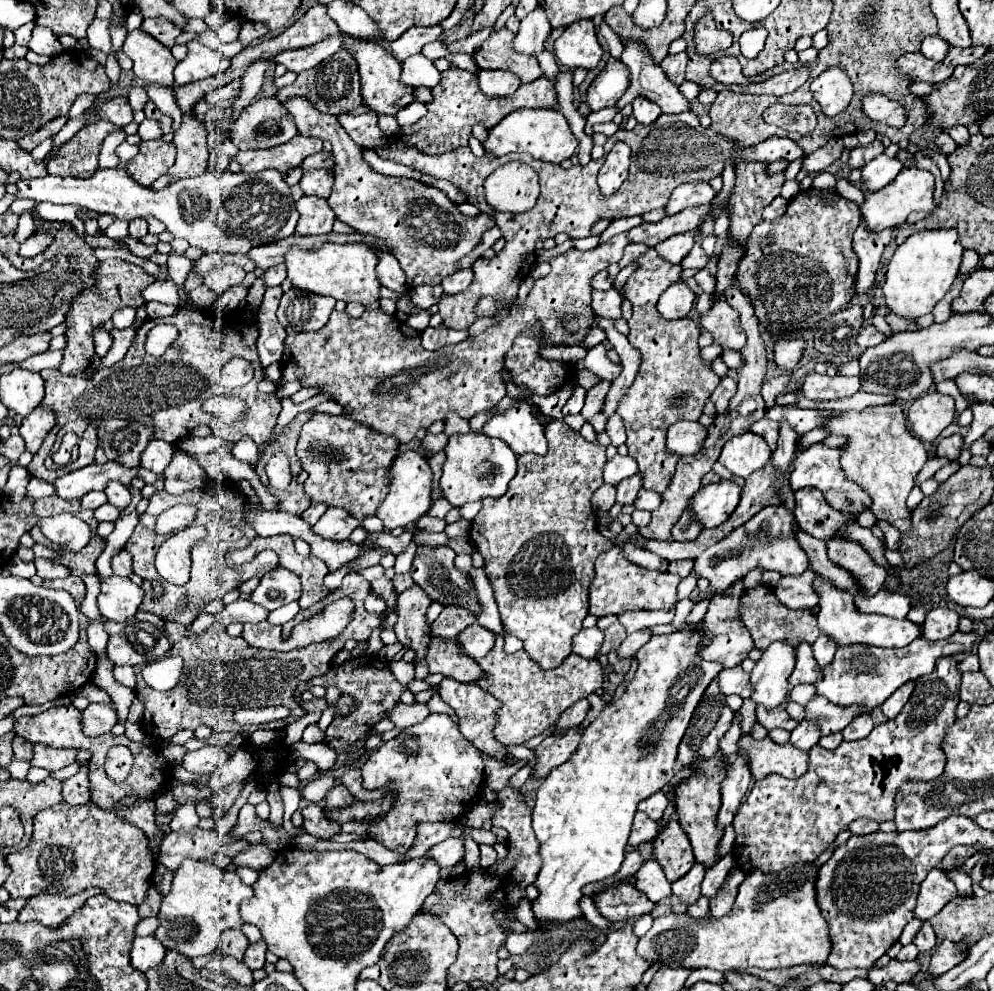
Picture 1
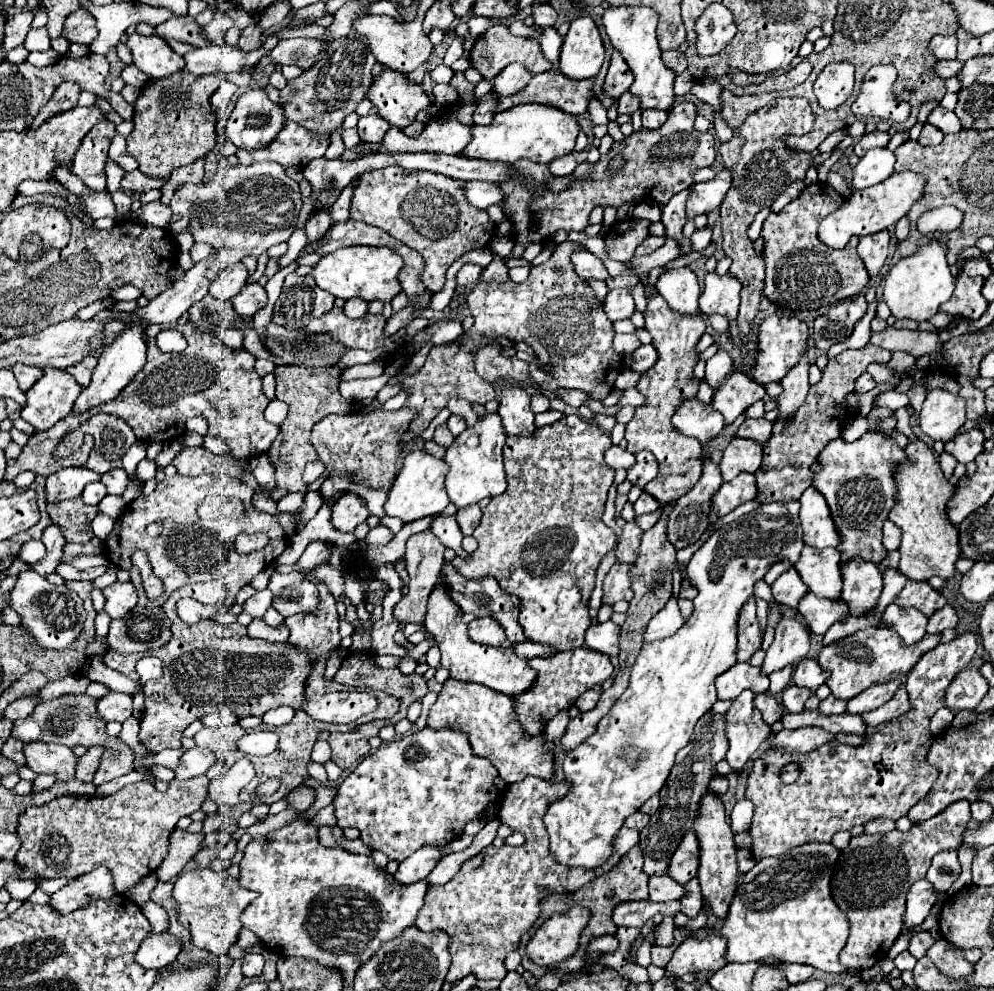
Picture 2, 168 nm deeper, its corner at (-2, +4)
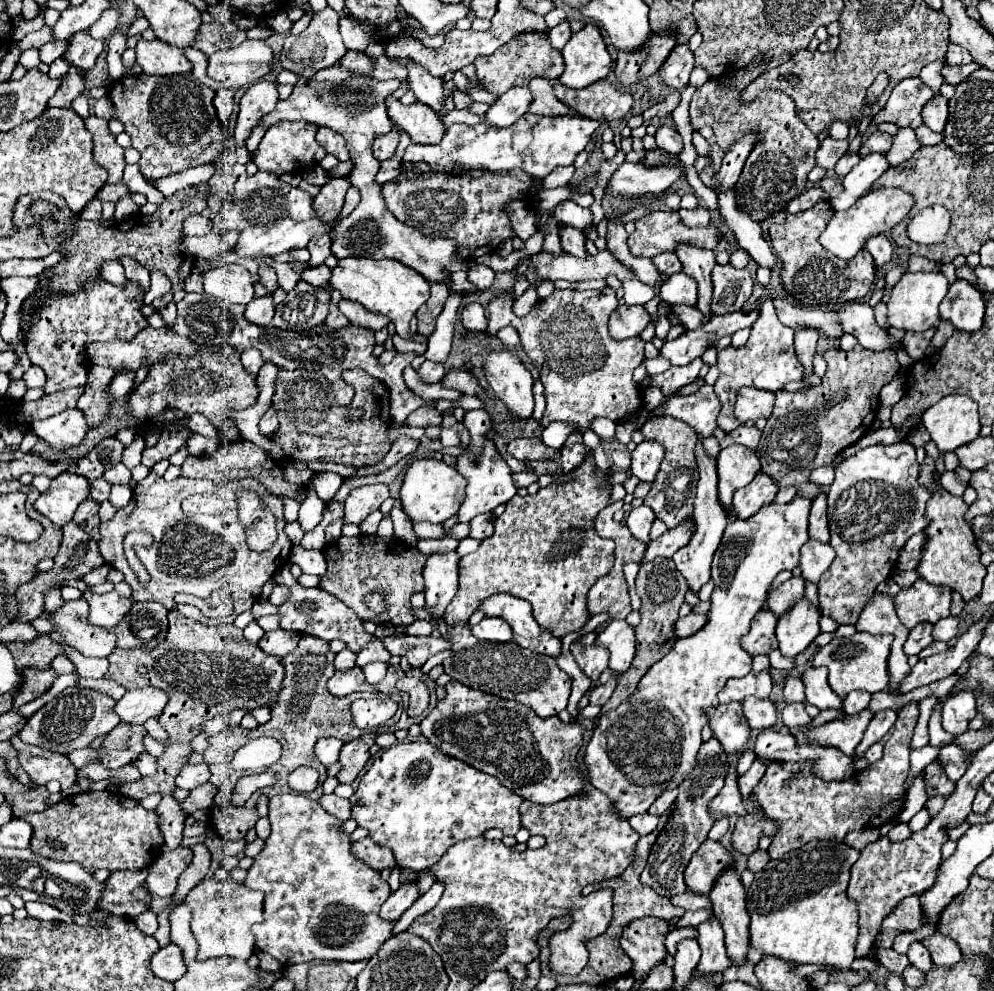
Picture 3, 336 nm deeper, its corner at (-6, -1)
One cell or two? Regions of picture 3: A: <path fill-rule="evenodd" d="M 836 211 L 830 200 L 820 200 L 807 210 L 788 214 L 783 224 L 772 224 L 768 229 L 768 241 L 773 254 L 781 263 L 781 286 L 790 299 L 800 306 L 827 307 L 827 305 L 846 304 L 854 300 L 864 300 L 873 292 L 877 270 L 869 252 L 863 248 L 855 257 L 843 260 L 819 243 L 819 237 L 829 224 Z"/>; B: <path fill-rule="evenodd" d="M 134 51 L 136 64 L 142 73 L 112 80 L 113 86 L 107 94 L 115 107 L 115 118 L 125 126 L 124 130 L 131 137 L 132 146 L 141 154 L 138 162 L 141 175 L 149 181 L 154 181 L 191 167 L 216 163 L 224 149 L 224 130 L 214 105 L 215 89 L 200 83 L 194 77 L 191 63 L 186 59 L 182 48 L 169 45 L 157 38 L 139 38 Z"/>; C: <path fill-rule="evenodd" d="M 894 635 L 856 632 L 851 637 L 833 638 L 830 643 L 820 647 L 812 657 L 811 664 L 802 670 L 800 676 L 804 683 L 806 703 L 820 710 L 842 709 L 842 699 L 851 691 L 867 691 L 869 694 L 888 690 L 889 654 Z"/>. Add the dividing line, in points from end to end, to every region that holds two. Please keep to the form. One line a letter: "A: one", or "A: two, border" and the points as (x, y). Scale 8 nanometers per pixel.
A: one
B: two, border (142, 71), (144, 74), (152, 75), (191, 72)
C: two, border (810, 664), (815, 666), (822, 665), (827, 669), (828, 684), (841, 699)

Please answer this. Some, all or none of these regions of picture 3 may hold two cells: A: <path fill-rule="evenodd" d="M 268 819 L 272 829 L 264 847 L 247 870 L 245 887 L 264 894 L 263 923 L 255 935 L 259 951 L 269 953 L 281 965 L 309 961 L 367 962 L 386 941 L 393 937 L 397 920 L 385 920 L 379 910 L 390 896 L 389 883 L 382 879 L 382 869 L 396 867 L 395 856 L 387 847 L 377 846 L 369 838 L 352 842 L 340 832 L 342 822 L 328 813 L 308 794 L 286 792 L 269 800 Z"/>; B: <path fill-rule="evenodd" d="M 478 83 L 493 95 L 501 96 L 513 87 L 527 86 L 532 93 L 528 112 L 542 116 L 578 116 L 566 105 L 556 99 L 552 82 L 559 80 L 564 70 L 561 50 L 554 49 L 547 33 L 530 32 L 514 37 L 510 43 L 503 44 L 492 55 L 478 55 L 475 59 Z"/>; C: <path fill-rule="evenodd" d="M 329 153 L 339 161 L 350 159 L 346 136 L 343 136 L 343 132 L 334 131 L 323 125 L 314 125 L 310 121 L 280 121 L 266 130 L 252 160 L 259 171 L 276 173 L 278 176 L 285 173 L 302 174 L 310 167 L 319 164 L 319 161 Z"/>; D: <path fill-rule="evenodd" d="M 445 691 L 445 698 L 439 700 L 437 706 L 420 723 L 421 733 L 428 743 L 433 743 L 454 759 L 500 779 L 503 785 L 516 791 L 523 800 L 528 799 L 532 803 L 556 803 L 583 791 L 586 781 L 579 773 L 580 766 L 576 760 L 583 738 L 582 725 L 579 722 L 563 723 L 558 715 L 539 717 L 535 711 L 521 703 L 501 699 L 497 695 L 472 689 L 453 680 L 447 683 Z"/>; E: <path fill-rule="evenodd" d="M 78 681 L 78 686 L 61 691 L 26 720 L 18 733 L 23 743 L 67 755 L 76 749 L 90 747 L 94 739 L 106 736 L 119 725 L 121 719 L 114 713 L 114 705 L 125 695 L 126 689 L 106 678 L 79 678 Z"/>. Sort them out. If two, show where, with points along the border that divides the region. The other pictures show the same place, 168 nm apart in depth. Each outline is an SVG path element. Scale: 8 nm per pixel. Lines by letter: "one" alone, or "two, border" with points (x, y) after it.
A: two, border (352, 842), (349, 845), (350, 852), (380, 871)
B: two, border (552, 81), (541, 76), (534, 76), (527, 85)
C: two, border (318, 126), (314, 138), (327, 153)
D: one
E: two, border (77, 686), (99, 690), (116, 701)

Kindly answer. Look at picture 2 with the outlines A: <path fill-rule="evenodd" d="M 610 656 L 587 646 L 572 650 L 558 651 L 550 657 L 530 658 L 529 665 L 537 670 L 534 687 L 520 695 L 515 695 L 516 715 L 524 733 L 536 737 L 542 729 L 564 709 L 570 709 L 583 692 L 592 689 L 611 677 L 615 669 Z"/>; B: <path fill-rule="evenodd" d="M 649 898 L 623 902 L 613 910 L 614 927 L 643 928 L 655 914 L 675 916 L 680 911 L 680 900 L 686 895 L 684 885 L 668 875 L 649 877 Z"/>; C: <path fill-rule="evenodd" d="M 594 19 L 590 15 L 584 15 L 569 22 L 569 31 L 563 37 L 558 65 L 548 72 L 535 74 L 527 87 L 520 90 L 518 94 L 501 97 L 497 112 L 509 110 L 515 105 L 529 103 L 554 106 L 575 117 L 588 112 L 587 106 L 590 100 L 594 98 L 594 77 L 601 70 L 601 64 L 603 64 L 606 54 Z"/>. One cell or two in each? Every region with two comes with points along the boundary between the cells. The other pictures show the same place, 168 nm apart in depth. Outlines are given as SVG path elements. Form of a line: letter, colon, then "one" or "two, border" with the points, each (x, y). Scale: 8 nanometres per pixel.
A: one
B: two, border (647, 899), (655, 902), (674, 899), (679, 901)
C: two, border (557, 66), (567, 77), (577, 80), (588, 77), (593, 78)

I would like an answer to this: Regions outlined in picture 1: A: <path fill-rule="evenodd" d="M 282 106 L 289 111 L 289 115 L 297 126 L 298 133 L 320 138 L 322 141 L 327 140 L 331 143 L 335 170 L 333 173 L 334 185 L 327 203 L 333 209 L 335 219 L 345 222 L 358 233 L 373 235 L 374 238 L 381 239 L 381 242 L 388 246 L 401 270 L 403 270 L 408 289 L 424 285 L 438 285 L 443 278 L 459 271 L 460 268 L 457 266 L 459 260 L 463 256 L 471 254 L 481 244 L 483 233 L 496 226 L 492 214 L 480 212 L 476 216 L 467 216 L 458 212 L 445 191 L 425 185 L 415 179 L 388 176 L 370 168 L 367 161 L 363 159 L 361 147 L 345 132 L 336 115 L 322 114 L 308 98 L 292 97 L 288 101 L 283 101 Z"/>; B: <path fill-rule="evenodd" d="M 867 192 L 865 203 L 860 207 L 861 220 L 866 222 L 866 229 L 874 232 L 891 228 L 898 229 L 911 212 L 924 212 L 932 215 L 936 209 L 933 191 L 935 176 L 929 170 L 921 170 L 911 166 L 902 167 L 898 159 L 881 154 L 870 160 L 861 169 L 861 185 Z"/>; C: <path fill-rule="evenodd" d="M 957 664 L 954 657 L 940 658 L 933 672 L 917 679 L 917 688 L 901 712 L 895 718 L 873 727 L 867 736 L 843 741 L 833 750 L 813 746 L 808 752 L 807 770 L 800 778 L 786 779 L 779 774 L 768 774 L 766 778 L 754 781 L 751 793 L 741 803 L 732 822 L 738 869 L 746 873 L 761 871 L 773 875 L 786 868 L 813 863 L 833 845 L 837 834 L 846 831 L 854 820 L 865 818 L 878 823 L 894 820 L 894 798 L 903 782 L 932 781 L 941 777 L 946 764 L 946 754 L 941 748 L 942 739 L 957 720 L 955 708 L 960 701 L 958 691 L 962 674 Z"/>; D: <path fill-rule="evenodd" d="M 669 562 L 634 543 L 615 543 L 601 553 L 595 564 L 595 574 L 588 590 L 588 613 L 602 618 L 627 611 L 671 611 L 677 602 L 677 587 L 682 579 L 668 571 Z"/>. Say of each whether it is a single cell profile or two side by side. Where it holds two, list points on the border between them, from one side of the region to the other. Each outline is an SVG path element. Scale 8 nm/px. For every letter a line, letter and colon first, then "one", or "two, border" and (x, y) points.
A: one
B: two, border (903, 167), (883, 187), (867, 193)
C: one
D: two, border (619, 544), (622, 548), (622, 553), (628, 559), (648, 569), (667, 571)

